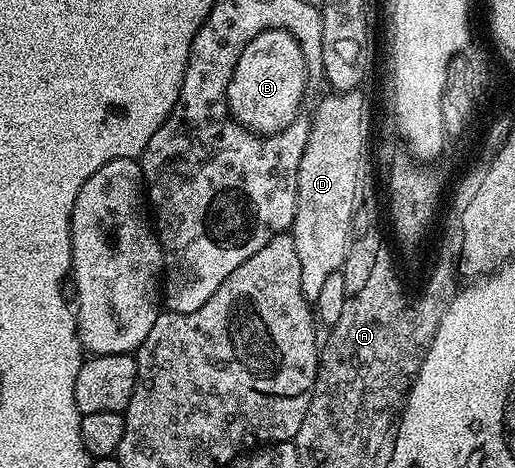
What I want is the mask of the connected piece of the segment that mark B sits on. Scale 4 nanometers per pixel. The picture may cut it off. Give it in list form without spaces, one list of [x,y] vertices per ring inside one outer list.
[[[269,28],[259,33],[246,44],[238,56],[237,66],[227,83],[227,108],[231,116],[243,128],[258,135],[271,135],[283,128],[283,120],[290,120],[291,112],[295,112],[295,104],[304,101],[307,86],[309,65],[304,58],[300,44],[287,32],[280,28]]]

